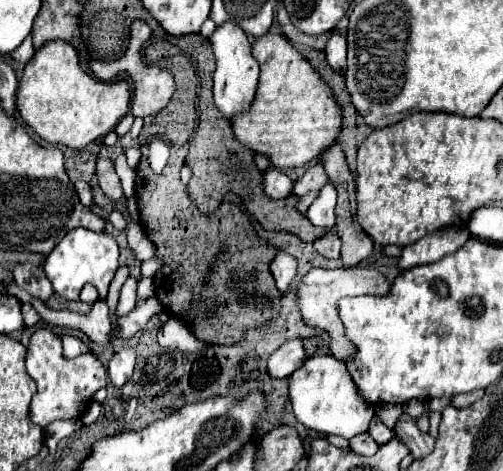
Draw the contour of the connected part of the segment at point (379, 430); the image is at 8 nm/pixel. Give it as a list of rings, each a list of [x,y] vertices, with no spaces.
[[[379,416],[373,418],[373,422],[371,422],[371,426],[369,426],[369,434],[373,436],[373,440],[375,440],[377,444],[385,444],[385,442],[389,442],[389,438],[393,438],[393,430],[387,428],[387,426],[381,422]]]

